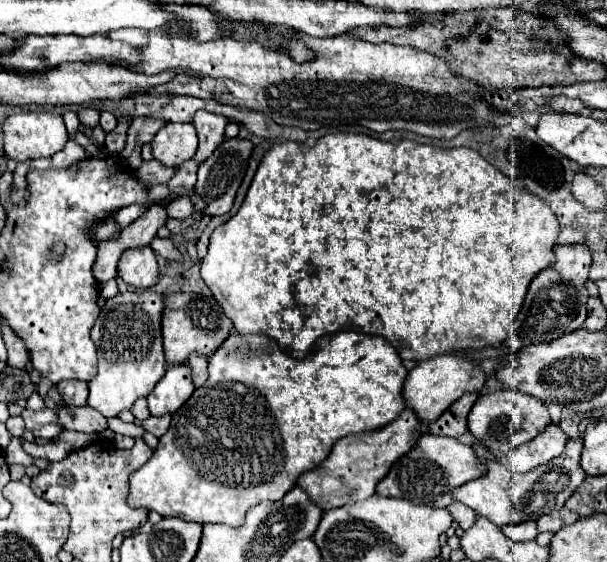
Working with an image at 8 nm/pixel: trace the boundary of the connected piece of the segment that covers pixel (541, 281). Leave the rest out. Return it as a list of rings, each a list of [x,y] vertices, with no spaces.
[[[555,245],[555,257],[557,263],[539,273],[529,285],[523,309],[515,319],[513,331],[509,333],[509,339],[503,341],[503,345],[509,347],[511,353],[517,353],[527,345],[549,343],[563,337],[563,333],[573,333],[583,327],[583,321],[587,317],[585,303],[589,293],[585,289],[585,281],[589,279],[591,251],[585,249],[585,245]]]

